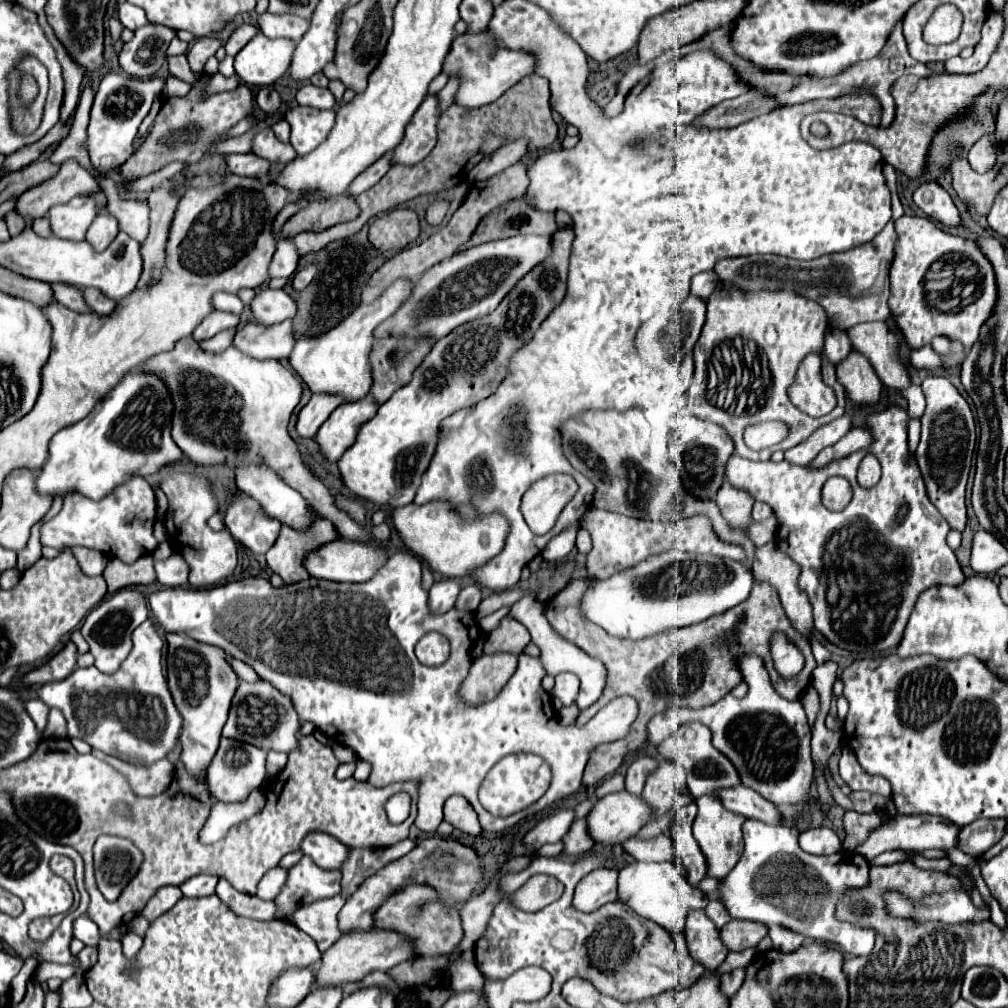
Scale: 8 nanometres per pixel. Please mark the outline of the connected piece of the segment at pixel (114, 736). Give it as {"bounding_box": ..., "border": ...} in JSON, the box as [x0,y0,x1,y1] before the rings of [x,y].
{"bounding_box":[39,622,181,766],"border":[[[143,622],[133,632],[133,650],[121,668],[115,674],[101,674],[95,666],[75,668],[65,680],[57,680],[39,688],[39,698],[51,708],[59,708],[67,720],[69,738],[81,738],[91,744],[95,750],[111,754],[119,760],[149,766],[157,760],[167,758],[177,744],[181,730],[181,716],[173,704],[173,698],[167,688],[167,680],[161,670],[161,648],[163,640],[157,636],[153,622]]]}

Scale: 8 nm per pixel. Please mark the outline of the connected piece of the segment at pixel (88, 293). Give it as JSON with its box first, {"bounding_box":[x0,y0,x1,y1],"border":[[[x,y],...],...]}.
{"bounding_box":[85,288,117,314],"border":[[[87,288],[85,292],[85,300],[87,304],[93,308],[93,312],[97,314],[111,314],[113,308],[117,306],[117,302],[111,302],[111,298],[107,298],[103,292],[95,290],[95,288]]]}

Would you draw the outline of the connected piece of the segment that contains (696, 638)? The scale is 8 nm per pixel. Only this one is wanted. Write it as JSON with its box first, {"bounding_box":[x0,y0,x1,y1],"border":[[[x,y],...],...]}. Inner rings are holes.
{"bounding_box":[545,580,817,788],"border":[[[571,580],[555,598],[551,598],[545,604],[545,614],[551,628],[559,636],[567,638],[569,642],[575,642],[591,658],[601,660],[607,670],[607,682],[601,698],[595,702],[595,706],[579,714],[577,726],[585,726],[607,702],[611,702],[617,696],[629,694],[639,704],[639,716],[633,722],[627,738],[609,744],[599,744],[595,746],[595,750],[591,750],[591,758],[583,774],[583,784],[587,788],[599,784],[601,778],[607,778],[607,774],[615,774],[623,758],[629,752],[639,750],[647,742],[647,722],[655,714],[671,706],[703,708],[729,694],[743,680],[735,668],[735,660],[733,660],[735,652],[759,654],[769,670],[773,688],[777,690],[777,694],[781,694],[787,700],[797,700],[799,694],[803,694],[803,690],[811,682],[811,672],[817,666],[809,642],[791,628],[789,618],[785,616],[783,606],[779,602],[779,596],[775,594],[775,588],[767,586],[767,582],[755,582],[749,598],[721,616],[713,616],[701,624],[693,624],[681,630],[667,630],[643,640],[623,640],[623,638],[609,636],[597,624],[585,620],[579,614],[579,600],[583,596],[583,590],[587,590],[587,582]],[[775,630],[783,632],[789,638],[789,642],[793,642],[805,656],[805,670],[801,670],[793,678],[783,678],[779,672],[775,672],[775,666],[771,662],[771,632]]]}

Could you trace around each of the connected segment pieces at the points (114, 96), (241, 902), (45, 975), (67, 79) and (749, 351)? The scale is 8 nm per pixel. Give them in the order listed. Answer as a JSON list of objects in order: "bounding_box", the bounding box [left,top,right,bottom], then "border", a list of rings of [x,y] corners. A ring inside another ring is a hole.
[{"bounding_box":[87,74,163,172],"border":[[[107,74],[97,92],[95,92],[95,102],[91,108],[91,120],[87,128],[87,138],[89,138],[89,156],[91,162],[97,170],[109,172],[121,166],[127,158],[133,156],[133,140],[137,136],[137,130],[147,116],[155,94],[163,90],[163,80],[161,78],[149,78],[149,80],[137,80],[129,78],[125,74]]]},{"bounding_box":[215,879,275,920],"border":[[[225,879],[219,880],[215,892],[239,916],[247,916],[253,920],[273,920],[275,918],[273,902],[265,902],[257,896],[241,894]]]},{"bounding_box":[34,962,73,984],"border":[[[43,962],[35,971],[34,979],[43,984],[51,978],[60,978],[62,981],[73,976],[71,965],[59,965],[52,962]]]},{"bounding_box":[53,40,83,122],"border":[[[53,40],[55,46],[55,54],[59,58],[61,70],[63,70],[63,82],[65,82],[65,96],[63,96],[63,106],[61,106],[61,120],[65,122],[69,120],[69,116],[75,112],[77,102],[79,102],[79,94],[81,94],[81,82],[83,82],[83,68],[79,66],[79,70],[75,70],[75,62],[69,58],[69,54],[63,52],[63,46],[59,44],[59,40]]]},{"bounding_box":[687,282,845,460],"border":[[[719,282],[711,298],[707,300],[707,320],[701,330],[701,338],[697,340],[693,350],[695,374],[691,388],[687,392],[689,412],[693,416],[699,416],[703,420],[715,422],[721,428],[725,428],[735,444],[735,454],[741,458],[769,460],[769,456],[775,450],[789,450],[797,446],[799,442],[809,438],[819,426],[833,422],[845,412],[843,386],[837,382],[835,364],[827,362],[827,358],[823,358],[823,380],[835,390],[837,396],[837,406],[831,414],[821,418],[811,418],[797,406],[793,406],[787,396],[787,386],[793,382],[799,362],[809,352],[823,352],[823,334],[827,326],[829,322],[825,310],[815,300],[803,298],[801,294],[791,294],[787,290],[747,292],[747,290],[737,290],[737,286],[727,286],[727,282]],[[735,338],[743,338],[747,346],[723,346],[723,342],[735,342]],[[713,350],[739,350],[737,364],[727,362],[725,358],[723,378],[711,374],[711,386],[719,386],[719,402],[715,402],[715,398],[707,398],[707,394],[711,394],[707,386],[709,386],[709,360],[713,356]],[[719,406],[723,406],[723,410],[719,410]],[[763,420],[779,420],[787,424],[789,434],[777,446],[753,452],[743,442],[743,430],[751,422],[763,422]]]}]

